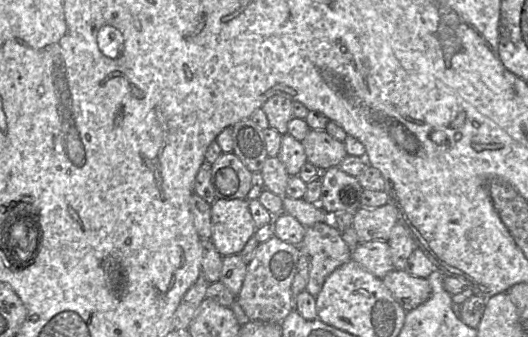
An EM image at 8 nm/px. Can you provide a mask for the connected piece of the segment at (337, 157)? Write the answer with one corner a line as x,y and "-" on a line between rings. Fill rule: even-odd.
311,129
301,141
307,161
320,172
338,166
348,155
344,142
334,138
324,130

